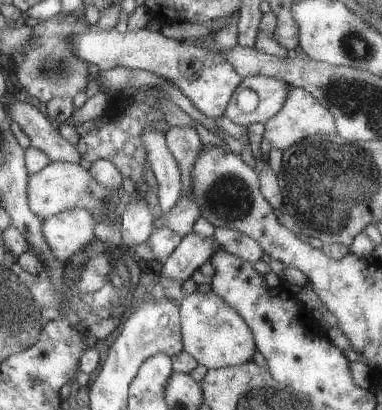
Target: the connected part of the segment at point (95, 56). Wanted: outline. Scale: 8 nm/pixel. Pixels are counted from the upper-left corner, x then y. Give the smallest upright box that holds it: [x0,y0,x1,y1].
[70,29,243,119]

